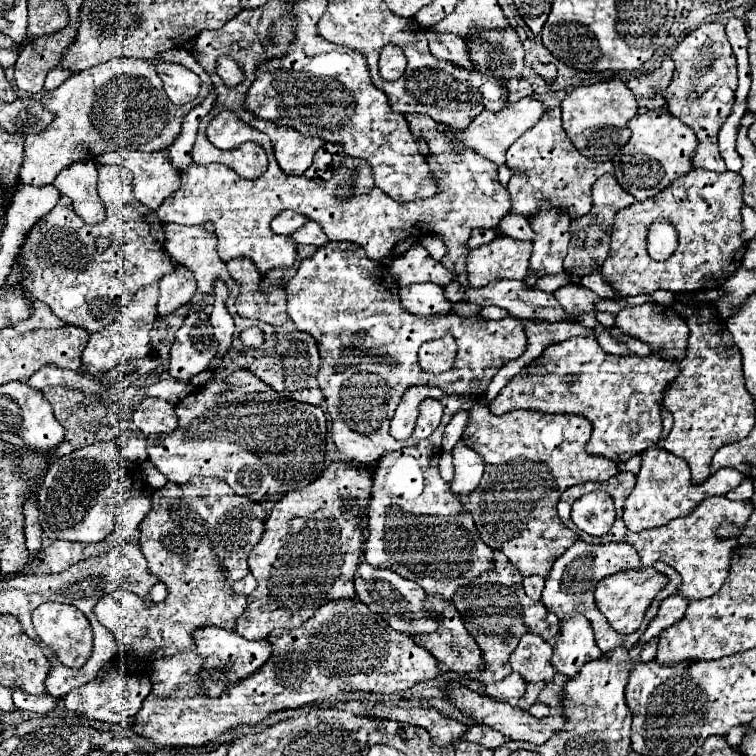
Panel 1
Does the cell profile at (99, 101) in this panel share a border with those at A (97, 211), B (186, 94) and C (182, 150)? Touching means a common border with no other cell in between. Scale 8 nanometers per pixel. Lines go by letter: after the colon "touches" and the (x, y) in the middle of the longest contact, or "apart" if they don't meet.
A: touches (70, 165)
B: touches (162, 83)
C: touches (185, 116)

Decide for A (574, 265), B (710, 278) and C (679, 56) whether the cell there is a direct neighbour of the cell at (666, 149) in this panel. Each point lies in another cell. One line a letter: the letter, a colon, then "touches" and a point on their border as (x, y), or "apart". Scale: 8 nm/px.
A: touches (623, 188)
B: touches (665, 188)
C: touches (690, 128)

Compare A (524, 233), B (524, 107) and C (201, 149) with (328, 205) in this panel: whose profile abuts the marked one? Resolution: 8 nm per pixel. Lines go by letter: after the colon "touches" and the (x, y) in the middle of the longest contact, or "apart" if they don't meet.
A: touches (503, 217)
B: touches (467, 146)
C: touches (203, 164)

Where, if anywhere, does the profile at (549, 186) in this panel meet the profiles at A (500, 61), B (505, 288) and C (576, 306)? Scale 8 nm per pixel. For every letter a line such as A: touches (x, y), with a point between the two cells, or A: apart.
A: apart
B: apart
C: apart

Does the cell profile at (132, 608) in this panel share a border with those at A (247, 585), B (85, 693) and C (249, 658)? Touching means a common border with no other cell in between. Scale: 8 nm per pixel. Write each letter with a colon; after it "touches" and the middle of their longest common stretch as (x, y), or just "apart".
A: touches (236, 581)
B: touches (138, 674)
C: touches (205, 626)

